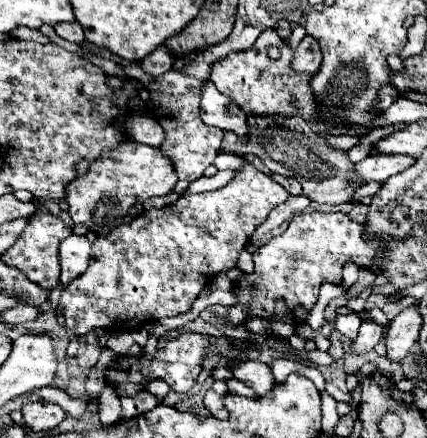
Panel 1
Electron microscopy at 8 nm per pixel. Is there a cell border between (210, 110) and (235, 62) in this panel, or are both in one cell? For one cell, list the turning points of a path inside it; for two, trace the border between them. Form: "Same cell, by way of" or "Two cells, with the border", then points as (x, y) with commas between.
Two cells, with the border (210, 79), (225, 96), (229, 96), (248, 115)

